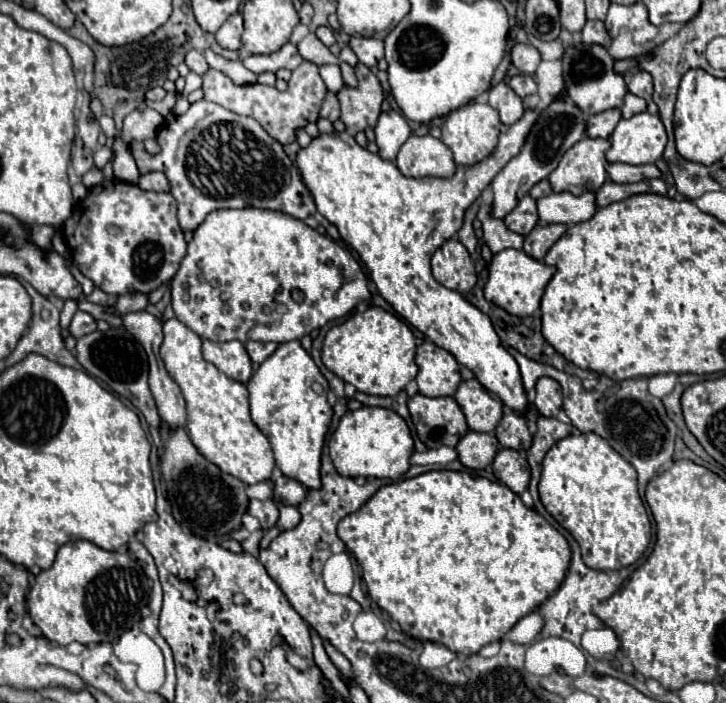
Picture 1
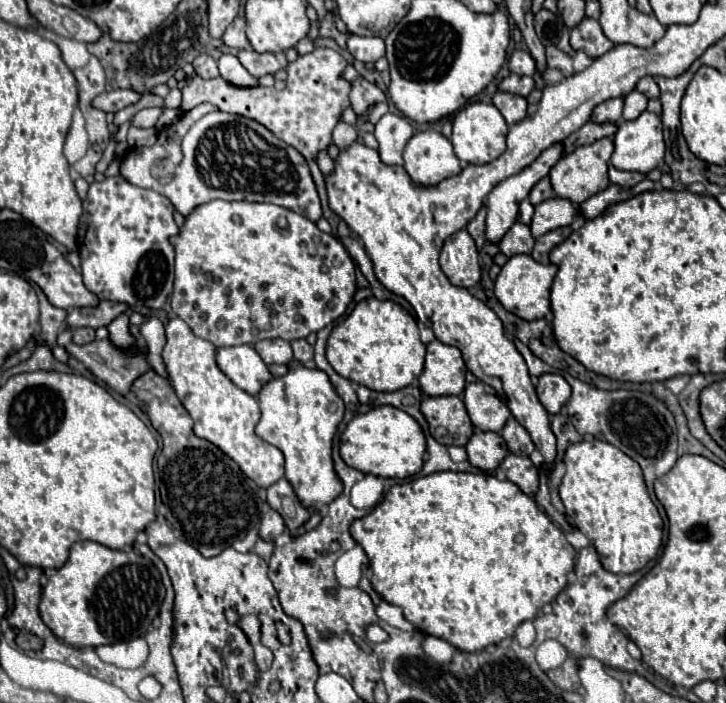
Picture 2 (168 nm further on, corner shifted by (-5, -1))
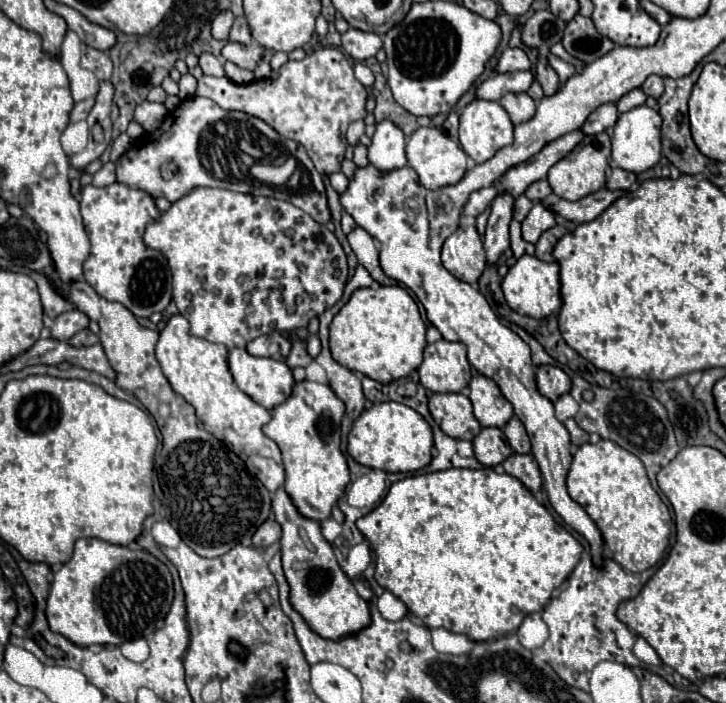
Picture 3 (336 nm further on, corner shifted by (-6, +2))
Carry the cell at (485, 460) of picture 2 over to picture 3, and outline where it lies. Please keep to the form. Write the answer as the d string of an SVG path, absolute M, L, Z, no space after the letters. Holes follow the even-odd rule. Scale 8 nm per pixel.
M499 427L481 429L481 433L473 439L473 449L477 461L485 467L495 467L513 453L511 445L507 445L507 437L503 429Z

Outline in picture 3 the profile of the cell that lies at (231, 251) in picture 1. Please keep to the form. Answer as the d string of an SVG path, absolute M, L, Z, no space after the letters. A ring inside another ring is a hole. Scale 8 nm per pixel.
M199 187L171 203L159 221L147 225L143 243L161 251L173 275L173 301L191 323L189 333L211 343L243 349L259 335L307 327L309 319L335 305L347 283L347 257L337 237L295 205L279 199Z

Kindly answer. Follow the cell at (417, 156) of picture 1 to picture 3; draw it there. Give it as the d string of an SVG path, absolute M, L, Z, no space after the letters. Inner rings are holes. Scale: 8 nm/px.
M421 127L417 129L407 141L407 161L409 167L419 175L419 183L425 189L439 189L445 185L455 185L463 179L467 167L467 155L463 149L443 131L437 127Z

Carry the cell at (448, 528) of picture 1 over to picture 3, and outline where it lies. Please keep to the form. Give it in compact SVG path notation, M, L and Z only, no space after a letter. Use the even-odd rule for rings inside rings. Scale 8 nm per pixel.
M481 467L481 469L445 469L445 471L437 471L437 473L423 473L423 475L411 475L405 477L397 483L393 483L385 495L385 499L365 517L361 517L357 521L359 531L365 535L365 539L371 543L373 551L375 551L375 579L377 583L391 591L395 597L399 597L411 615L419 617L425 627L429 629L437 629L443 627L451 633L461 633L467 635L473 641L487 641L487 639L497 639L503 637L505 633L513 633L519 629L521 621L535 611L543 611L543 607L547 605L547 601L551 599L551 593L555 587L559 587L575 569L575 565L581 559L583 547L581 543L565 529L561 527L553 515L535 501L535 497L531 495L531 491L515 477L503 473L495 473L491 467Z

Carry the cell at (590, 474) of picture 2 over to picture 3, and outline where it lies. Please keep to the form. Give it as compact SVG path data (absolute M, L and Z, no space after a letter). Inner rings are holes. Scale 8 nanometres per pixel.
M601 439L595 445L585 443L573 455L567 489L571 499L577 501L597 523L603 533L605 547L625 571L645 571L663 557L669 547L673 521L667 505L651 487L645 465L639 457L613 441Z

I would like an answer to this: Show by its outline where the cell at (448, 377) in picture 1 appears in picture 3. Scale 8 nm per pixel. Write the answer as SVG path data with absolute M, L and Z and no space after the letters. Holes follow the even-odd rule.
M445 339L427 345L419 375L421 385L433 393L457 393L465 389L471 379L467 347Z

